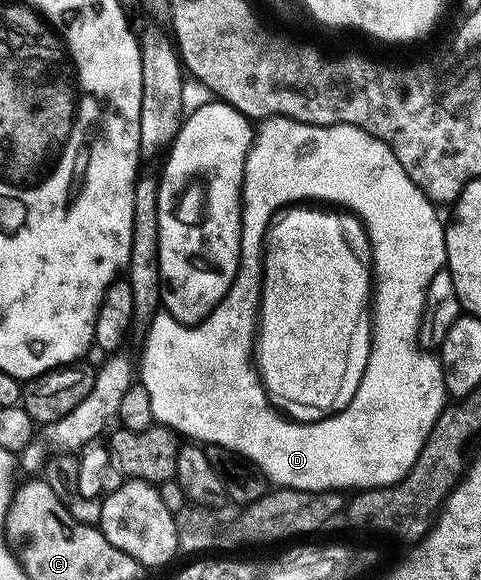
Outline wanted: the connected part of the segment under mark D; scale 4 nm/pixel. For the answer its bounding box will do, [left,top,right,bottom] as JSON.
[140,116,448,491]

